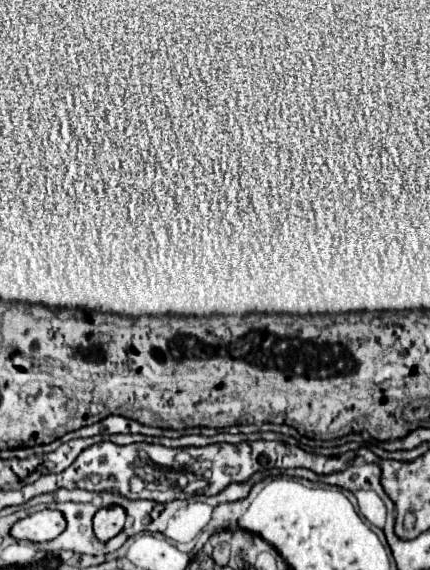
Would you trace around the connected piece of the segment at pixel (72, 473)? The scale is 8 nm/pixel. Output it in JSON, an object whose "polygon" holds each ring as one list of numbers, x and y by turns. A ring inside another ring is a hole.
{"polygon":[[99,442,97,446,91,446,89,450,83,450,77,460,63,472,59,474,47,474,41,476,39,480,25,484,19,494,23,496,23,502,31,500,33,496,45,494,45,492,55,492,59,488,85,488,85,490,113,490,119,492,127,498,131,498,131,490,129,490,129,480,135,476,135,458,139,456,141,448,155,448,153,444,129,444,129,446,119,446,113,442]]}

